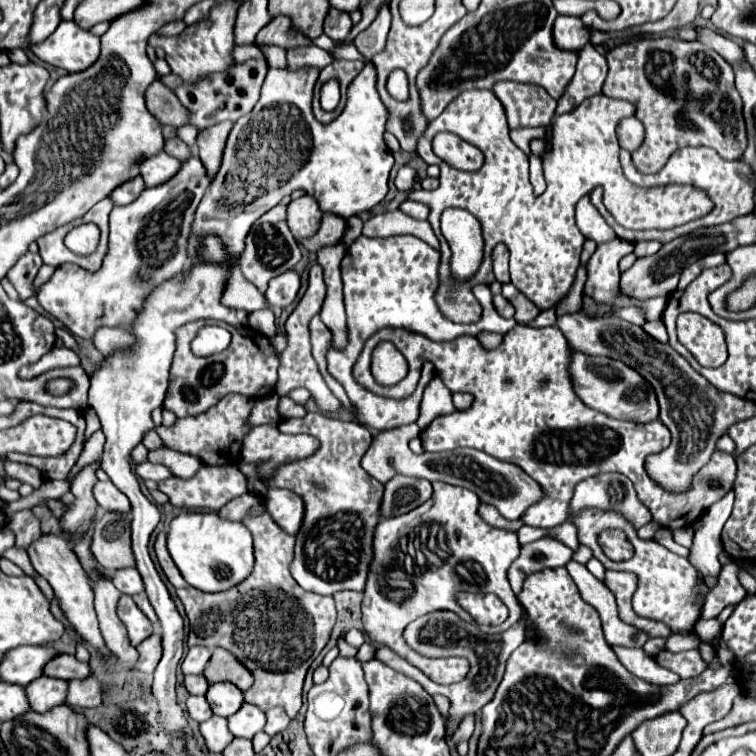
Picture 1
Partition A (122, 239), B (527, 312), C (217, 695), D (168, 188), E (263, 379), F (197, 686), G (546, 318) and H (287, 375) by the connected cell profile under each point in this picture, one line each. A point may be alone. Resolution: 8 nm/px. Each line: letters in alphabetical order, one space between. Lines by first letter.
A D
B
C
E
F
G
H

